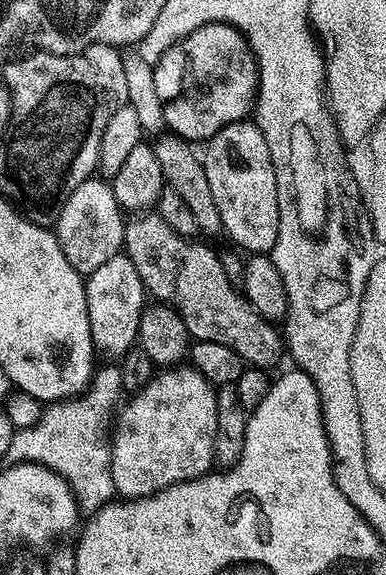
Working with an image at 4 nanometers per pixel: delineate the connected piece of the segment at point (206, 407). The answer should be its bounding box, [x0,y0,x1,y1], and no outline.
[109,368,216,500]

